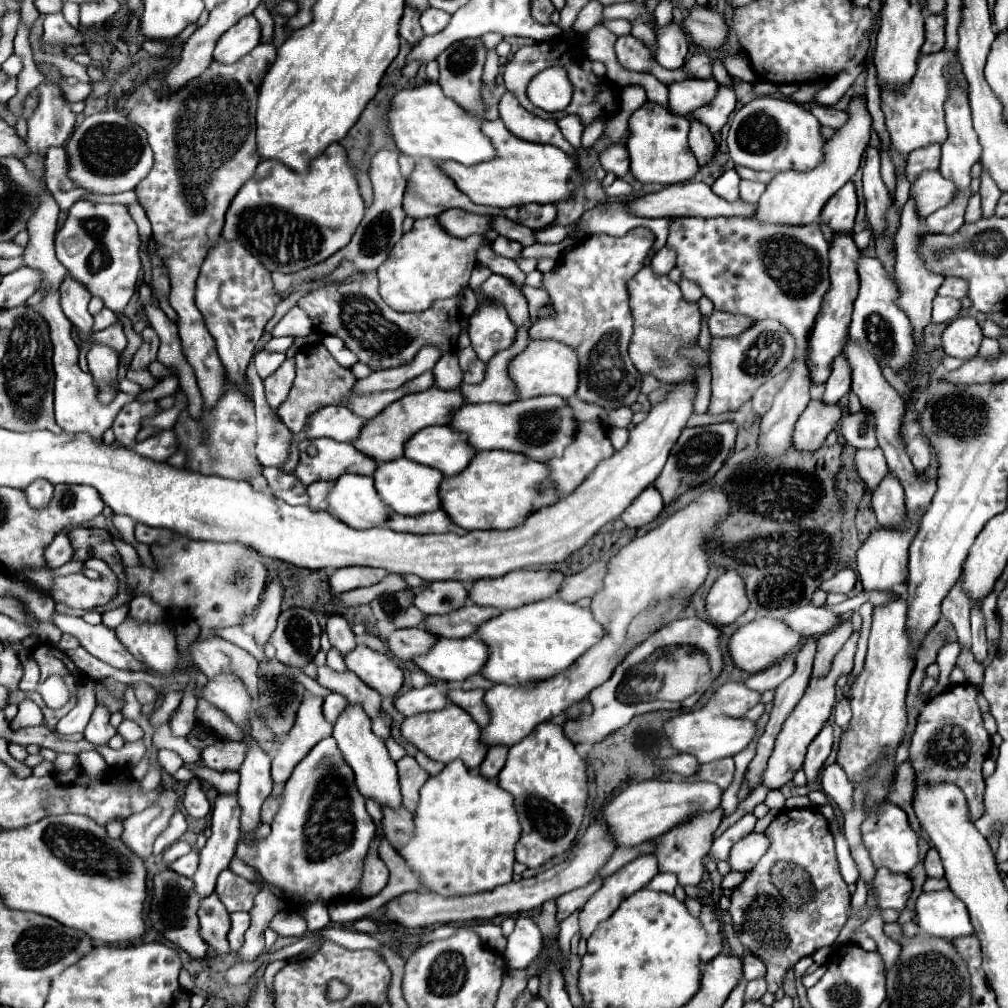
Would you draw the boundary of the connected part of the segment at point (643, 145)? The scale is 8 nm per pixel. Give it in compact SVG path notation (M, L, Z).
M645 102L629 118L631 138L627 140L627 150L631 156L631 174L643 184L681 184L691 180L699 166L689 150L687 134L689 122L683 116L667 114L667 110L655 102Z

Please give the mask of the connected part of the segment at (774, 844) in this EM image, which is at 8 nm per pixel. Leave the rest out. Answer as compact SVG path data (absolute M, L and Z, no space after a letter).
M799 808L799 810L781 810L777 818L765 830L771 836L771 846L757 866L747 874L741 886L731 894L729 912L733 916L735 932L739 940L765 962L769 990L775 992L783 982L787 968L791 968L799 958L811 956L817 948L833 946L841 926L849 916L851 894L845 880L839 874L839 864L835 856L833 836L829 832L829 822L819 810Z

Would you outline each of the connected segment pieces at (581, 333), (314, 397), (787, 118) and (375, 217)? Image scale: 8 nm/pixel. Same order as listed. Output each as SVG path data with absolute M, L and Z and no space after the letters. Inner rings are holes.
M633 228L625 236L591 234L579 240L557 266L543 276L543 288L549 292L555 316L531 326L531 338L555 338L573 346L579 354L579 388L577 396L585 402L613 410L631 406L641 388L627 346L633 334L633 314L627 298L627 282L645 266L655 236L647 228Z
M321 342L303 346L297 352L295 360L297 360L297 376L295 376L293 388L291 388L287 400L283 402L283 406L279 406L279 418L294 434L303 430L309 414L313 414L315 410L319 410L323 406L351 406L351 410L355 410L355 414L359 414L363 418L369 418L369 416L373 418L391 402L407 396L407 394L413 394L413 392L429 390L433 386L433 374L423 372L421 376L405 382L397 390L387 390L387 392L379 392L379 394L355 394L355 390L353 390L353 386L357 382L355 374L351 374L349 368L339 366L339 362L335 362L335 358L331 358L329 350Z
M757 96L733 114L727 146L731 160L751 170L765 170L773 174L783 170L807 172L823 160L825 138L821 136L819 120L801 104L773 96Z
M379 150L373 160L371 160L371 172L369 178L373 182L373 206L367 208L361 224L357 226L357 232L353 234L353 240L339 252L335 252L331 258L327 258L323 264L319 266L311 266L305 268L297 274L281 274L281 272L273 272L273 282L275 282L275 290L283 292L287 290L293 282L297 280L315 280L325 276L327 272L331 272L341 260L351 260L355 264L357 270L375 270L381 262L387 260L387 254L391 250L391 246L401 238L401 224L405 218L405 212L401 208L401 200L403 200L403 192L405 192L405 180L399 172L399 150Z

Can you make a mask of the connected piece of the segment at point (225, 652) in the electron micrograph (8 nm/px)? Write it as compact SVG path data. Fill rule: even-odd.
M209 638L203 642L193 642L189 646L191 658L197 668L211 680L217 674L235 674L247 688L247 692L255 698L259 692L259 664L257 660L243 648L223 640L223 638Z

